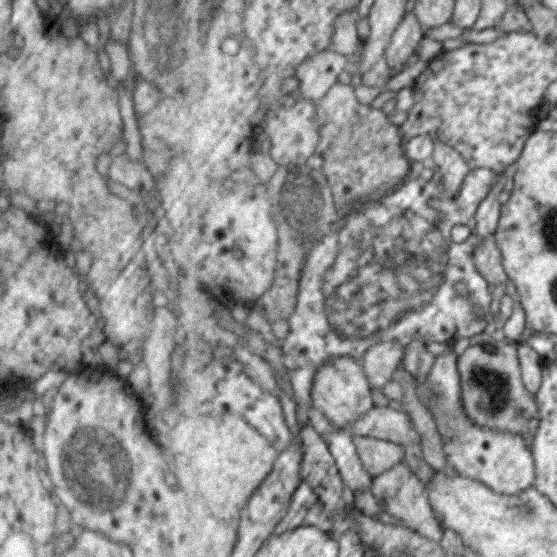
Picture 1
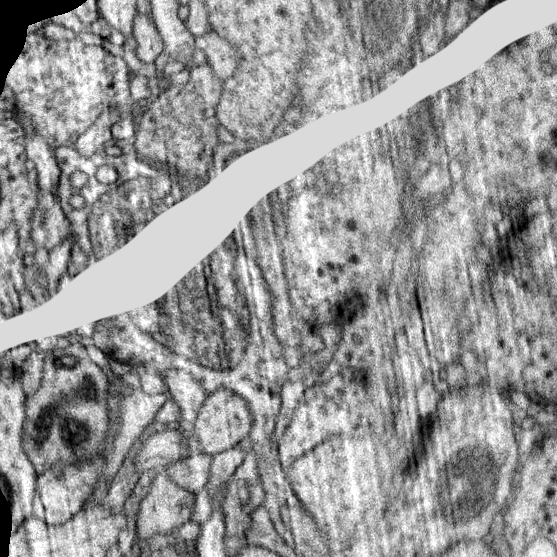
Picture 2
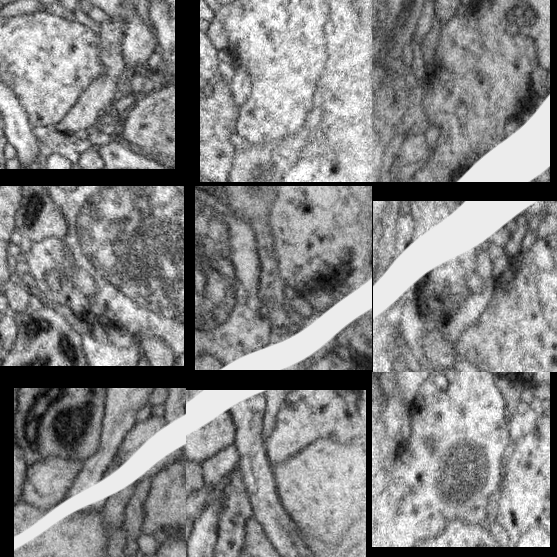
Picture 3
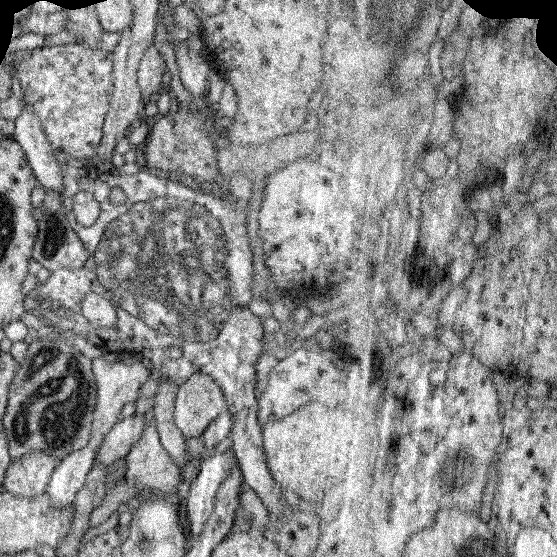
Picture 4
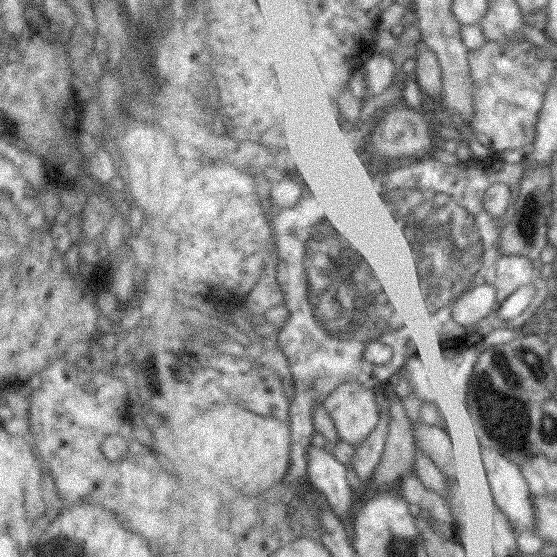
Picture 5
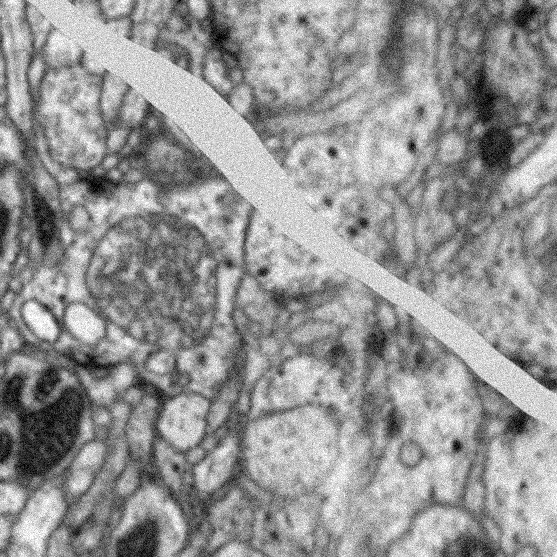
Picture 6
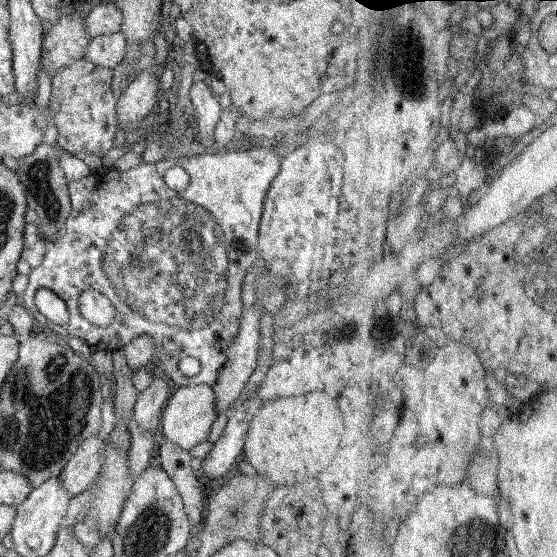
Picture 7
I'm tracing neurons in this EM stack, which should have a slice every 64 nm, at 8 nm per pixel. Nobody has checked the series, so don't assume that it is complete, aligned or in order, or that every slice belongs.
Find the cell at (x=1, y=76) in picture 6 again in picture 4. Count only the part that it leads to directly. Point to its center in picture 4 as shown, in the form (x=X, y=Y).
(x=32, y=41)

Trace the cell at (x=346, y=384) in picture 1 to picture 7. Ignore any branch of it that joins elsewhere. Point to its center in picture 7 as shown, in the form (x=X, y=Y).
(x=189, y=414)

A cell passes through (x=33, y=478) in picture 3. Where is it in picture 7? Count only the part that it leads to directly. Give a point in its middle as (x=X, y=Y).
(x=9, y=488)

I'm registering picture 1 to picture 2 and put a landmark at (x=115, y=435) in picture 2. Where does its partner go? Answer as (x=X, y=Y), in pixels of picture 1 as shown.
(x=451, y=415)

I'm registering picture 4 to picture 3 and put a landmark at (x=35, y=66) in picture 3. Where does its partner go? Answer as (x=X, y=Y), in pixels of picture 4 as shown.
(x=57, y=98)

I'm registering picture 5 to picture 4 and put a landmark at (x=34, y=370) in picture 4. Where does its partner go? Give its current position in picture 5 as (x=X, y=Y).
(x=529, y=367)

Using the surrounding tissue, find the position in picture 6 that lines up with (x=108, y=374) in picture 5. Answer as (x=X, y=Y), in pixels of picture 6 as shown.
(x=408, y=373)

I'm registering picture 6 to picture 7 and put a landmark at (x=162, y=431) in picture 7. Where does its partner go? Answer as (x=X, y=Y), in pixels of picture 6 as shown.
(x=156, y=440)

